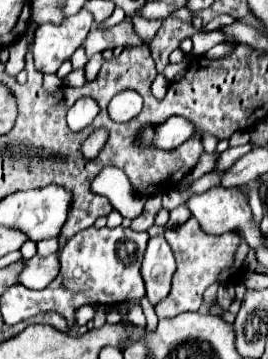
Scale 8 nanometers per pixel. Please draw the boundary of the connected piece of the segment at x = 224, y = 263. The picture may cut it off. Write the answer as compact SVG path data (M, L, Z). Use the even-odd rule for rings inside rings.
M190 217L185 223L173 229L165 229L165 239L169 241L177 269L173 275L173 285L169 295L155 305L155 311L159 317L173 317L181 311L197 311L203 303L205 289L217 281L217 275L221 269L229 267L233 263L233 255L239 245L237 235L209 235L201 231L198 221Z

